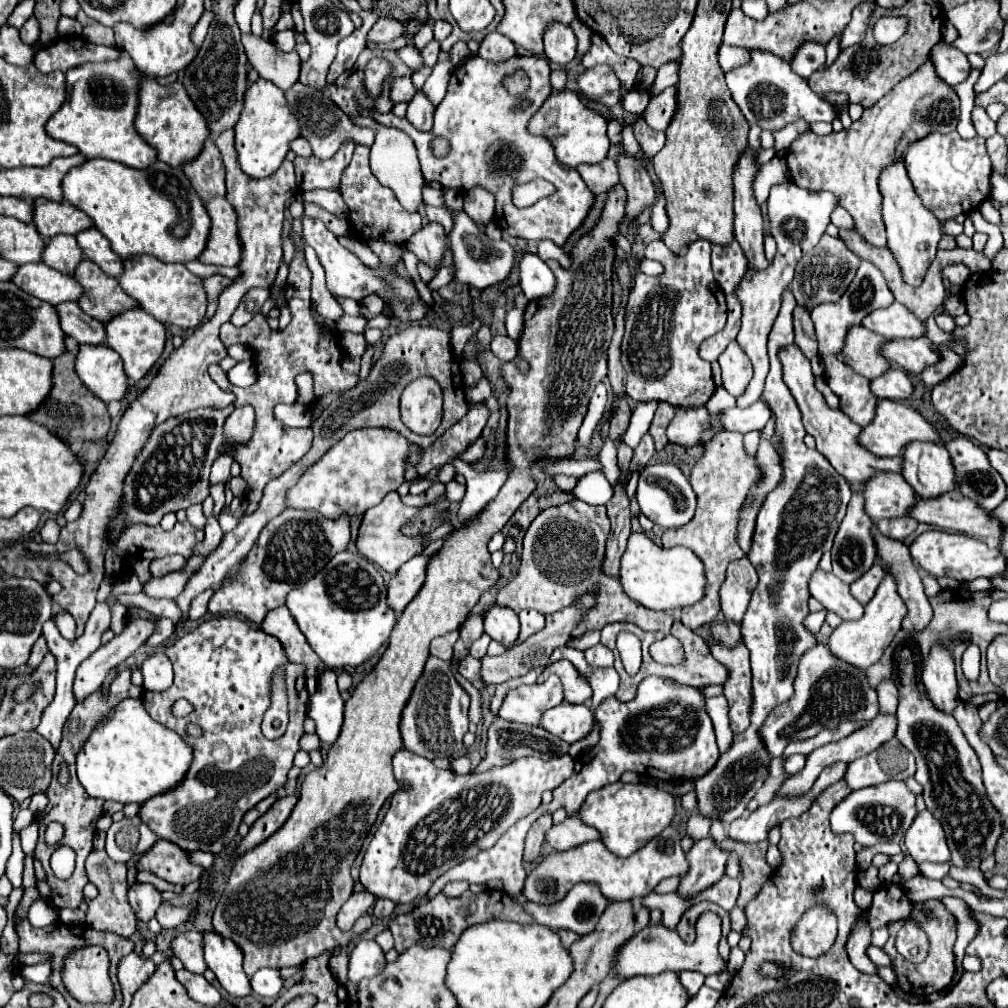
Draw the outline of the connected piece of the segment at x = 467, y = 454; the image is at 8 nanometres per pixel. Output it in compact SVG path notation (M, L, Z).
M478 439L478 441L474 441L474 443L468 447L468 451L464 451L464 453L460 455L460 459L464 459L466 463L472 463L472 461L476 461L478 457L482 457L482 453L484 453L484 441Z

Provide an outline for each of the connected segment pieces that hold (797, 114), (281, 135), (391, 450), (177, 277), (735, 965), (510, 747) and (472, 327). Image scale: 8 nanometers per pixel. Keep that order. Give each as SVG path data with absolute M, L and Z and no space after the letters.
M750 49L748 53L750 53L750 61L746 65L734 67L732 71L726 73L732 99L736 101L748 123L754 123L774 133L798 119L804 119L806 123L834 119L834 109L826 101L822 101L816 93L812 93L806 79L798 77L790 69L790 63L786 59L760 49Z
M258 79L244 93L244 107L238 123L234 125L236 133L236 151L238 163L244 173L250 177L268 177L272 175L288 153L288 143L298 137L298 121L290 113L282 89L278 89L272 81Z
M366 427L350 431L288 491L288 507L314 509L324 517L338 517L340 513L348 513L350 517L362 515L372 505L378 505L386 493L396 491L404 483L404 465L416 467L420 451L420 445L406 441L394 429Z
M140 255L124 259L124 271L118 277L120 287L138 301L138 305L162 323L178 325L182 329L194 329L202 323L206 315L206 293L202 291L202 279L194 277L184 265L168 265L156 261L156 257Z
M734 947L734 949L732 949L732 953L730 953L730 959L728 959L728 967L726 967L726 969L728 969L728 973L732 973L732 975L734 975L734 973L742 967L744 957L746 957L746 955L744 955L744 951L742 951L740 947Z
M496 717L492 721L492 725L488 727L488 741L486 741L486 759L482 759L482 763L476 767L476 771L484 771L490 769L492 765L508 765L514 759L532 755L532 757L540 757L540 759L552 759L552 757L562 757L566 755L570 749L570 745L566 741L562 741L560 737L544 731L538 725L524 725L524 723L514 723L514 721L506 721L502 717Z
M478 318L471 323L462 323L453 326L451 331L451 346L457 358L462 358L464 345L477 333L481 326L482 322Z

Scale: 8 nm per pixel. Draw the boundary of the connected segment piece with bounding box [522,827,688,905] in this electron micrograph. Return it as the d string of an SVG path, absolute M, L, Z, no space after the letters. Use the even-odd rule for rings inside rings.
M666 827L660 835L652 837L642 849L638 849L630 857L616 857L600 841L588 841L566 851L552 851L534 865L532 873L536 873L536 879L524 881L522 895L532 903L554 905L562 901L576 883L596 881L604 895L610 897L610 901L624 901L634 897L646 897L662 879L674 875L682 877L686 871L688 861L680 849L680 835L674 827Z

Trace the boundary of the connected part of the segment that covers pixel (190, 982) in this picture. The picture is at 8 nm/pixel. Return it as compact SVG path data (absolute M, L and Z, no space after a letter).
M180 969L180 971L176 971L176 977L178 977L178 981L188 989L188 995L190 995L194 1001L204 1003L206 1007L218 1005L220 993L204 979L204 975L196 975L196 973L190 973L188 969Z

